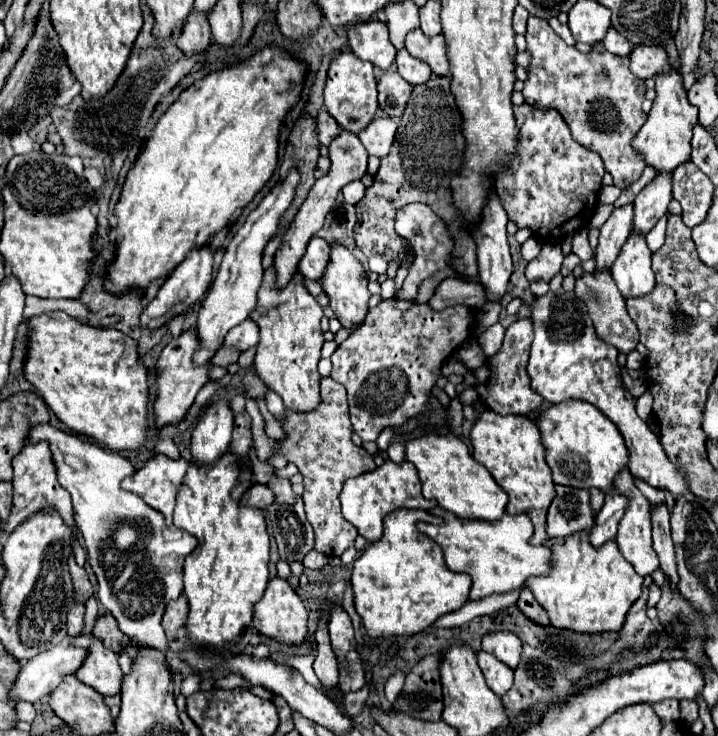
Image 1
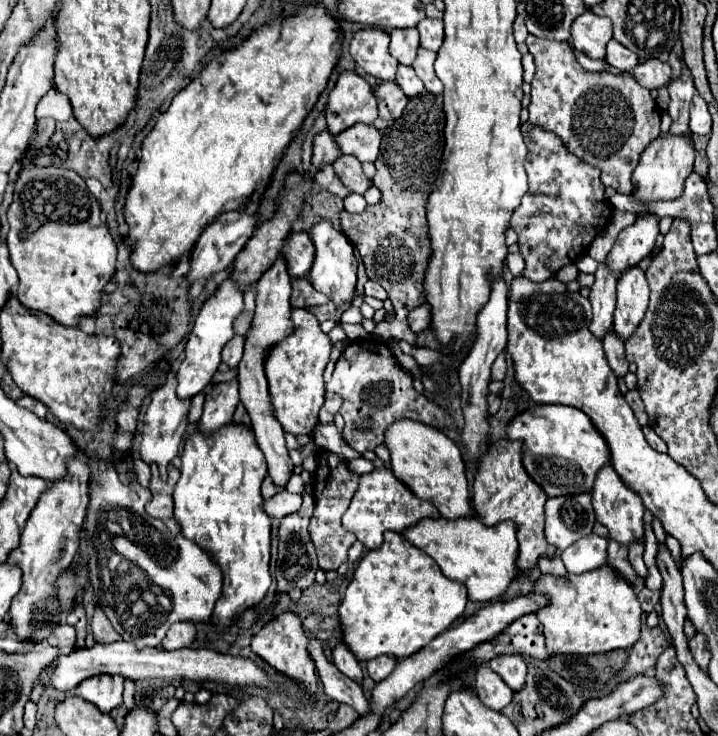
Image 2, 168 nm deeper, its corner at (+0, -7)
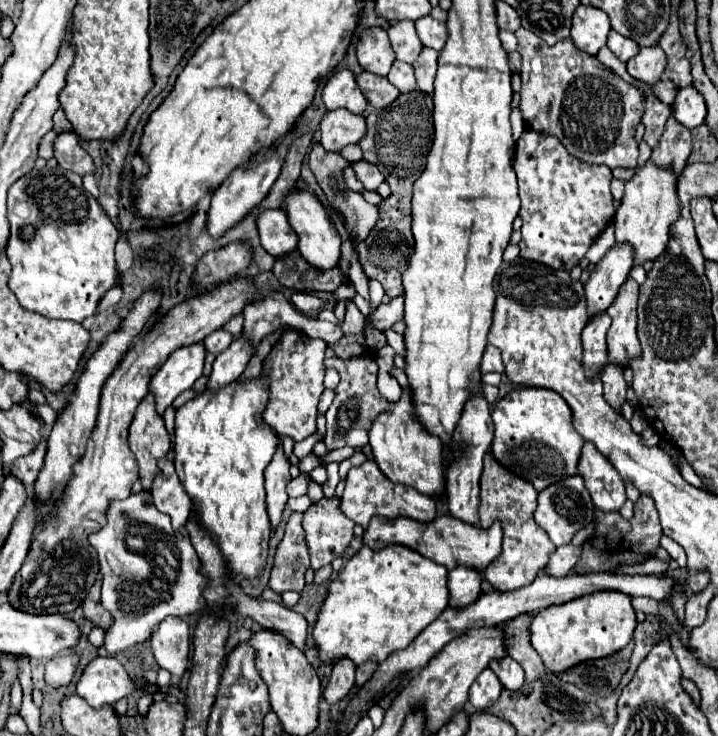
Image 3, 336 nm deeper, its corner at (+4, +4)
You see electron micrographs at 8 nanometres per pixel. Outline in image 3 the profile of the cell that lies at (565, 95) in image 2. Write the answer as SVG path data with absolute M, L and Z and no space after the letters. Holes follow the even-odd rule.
M520 28L514 32L518 38L516 52L522 56L522 68L520 68L520 78L522 78L522 90L520 90L520 112L526 128L536 130L540 134L556 136L568 154L576 156L582 162L588 164L604 164L608 168L636 168L638 160L638 146L634 142L634 132L636 126L640 124L644 106L640 92L626 84L618 74L602 66L596 56L588 56L580 52L572 40L560 40L556 46L548 48L540 38L534 36L534 32L528 32L526 28Z

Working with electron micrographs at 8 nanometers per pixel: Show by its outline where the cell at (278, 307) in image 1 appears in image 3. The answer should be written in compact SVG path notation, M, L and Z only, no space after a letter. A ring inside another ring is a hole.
M288 330L264 362L270 378L270 398L264 410L264 420L280 436L288 436L294 442L316 432L318 400L324 392L324 352L324 340L302 340L298 330Z

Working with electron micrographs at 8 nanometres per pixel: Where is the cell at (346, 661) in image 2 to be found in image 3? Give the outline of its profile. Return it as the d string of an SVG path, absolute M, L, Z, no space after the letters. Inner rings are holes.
M340 660L332 668L328 686L324 688L324 700L328 704L338 704L354 688L354 670L356 666L350 660Z

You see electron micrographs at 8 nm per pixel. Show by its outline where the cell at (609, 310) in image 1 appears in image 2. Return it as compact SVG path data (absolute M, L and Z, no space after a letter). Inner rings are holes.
M608 331L604 335L604 353L606 353L606 359L612 367L612 371L618 375L618 377L624 377L628 373L628 359L626 359L626 353L624 353L624 341L620 339L620 335L616 331Z

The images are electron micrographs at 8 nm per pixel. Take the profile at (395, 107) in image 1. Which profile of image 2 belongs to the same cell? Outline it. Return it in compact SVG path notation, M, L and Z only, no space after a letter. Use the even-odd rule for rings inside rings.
M384 81L380 83L376 89L374 89L374 95L378 99L378 111L380 111L380 117L384 121L396 121L406 103L408 103L408 97L404 95L404 91L398 87L396 81Z

